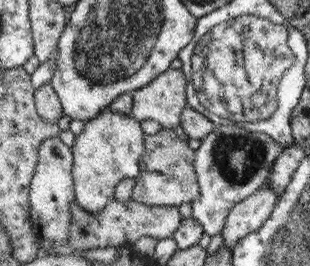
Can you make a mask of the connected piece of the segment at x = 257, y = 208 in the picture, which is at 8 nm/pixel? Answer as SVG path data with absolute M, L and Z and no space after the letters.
M263 184L257 192L253 192L253 196L241 200L241 204L237 204L237 208L229 212L225 228L221 230L221 236L225 240L223 246L229 248L243 236L257 232L265 224L265 220L269 220L269 214L279 202L279 196L281 194L269 188L269 184Z

